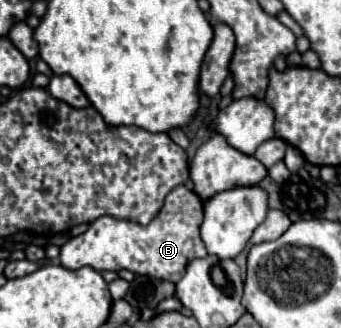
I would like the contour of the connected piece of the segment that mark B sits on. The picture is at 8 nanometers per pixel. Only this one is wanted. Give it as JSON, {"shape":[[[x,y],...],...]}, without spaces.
{"shape":[[[177,186],[167,194],[161,212],[151,224],[141,226],[129,220],[101,216],[89,224],[87,232],[73,236],[61,246],[59,262],[67,270],[91,266],[99,272],[103,270],[119,272],[125,268],[141,276],[179,282],[183,276],[183,268],[189,260],[207,256],[205,244],[199,236],[201,222],[203,222],[203,202],[195,192],[187,190],[185,186]]]}

